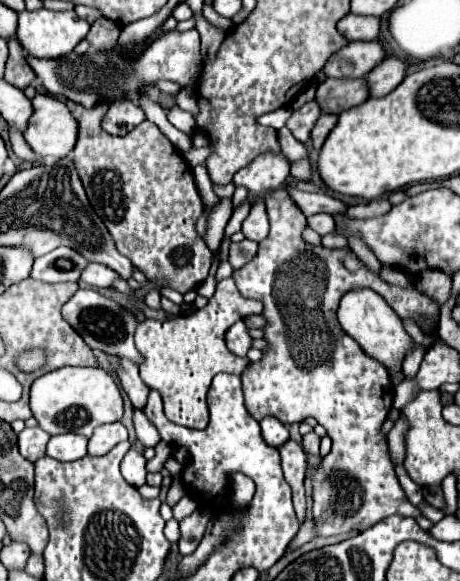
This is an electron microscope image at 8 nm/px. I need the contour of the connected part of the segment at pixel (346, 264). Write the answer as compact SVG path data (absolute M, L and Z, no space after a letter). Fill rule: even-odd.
M285 189L267 193L265 205L271 231L267 239L259 243L257 257L233 273L233 279L245 297L263 301L265 309L261 315L267 321L267 325L263 327L265 333L263 339L267 341L267 349L263 351L261 361L251 363L243 371L245 407L255 421L261 421L263 417L277 417L281 423L289 425L313 417L317 423L325 427L327 435L333 439L333 453L325 455L319 461L319 465L313 467L311 473L313 521L315 533L319 537L331 537L349 531L365 531L391 515L417 519L423 513L405 497L405 491L401 489L397 475L393 473L393 463L387 453L387 439L379 433L379 427L383 425L393 407L391 377L383 365L379 365L375 359L363 353L355 339L343 333L335 311L341 297L347 291L369 287L381 295L399 317L409 318L423 331L427 331L433 329L439 321L439 303L435 303L429 295L423 295L423 291L419 291L417 287L395 287L379 279L379 273L367 269L367 265L359 261L359 257L351 249L325 249L307 243L303 239L307 219L291 201ZM283 315L289 315L289 329Z

